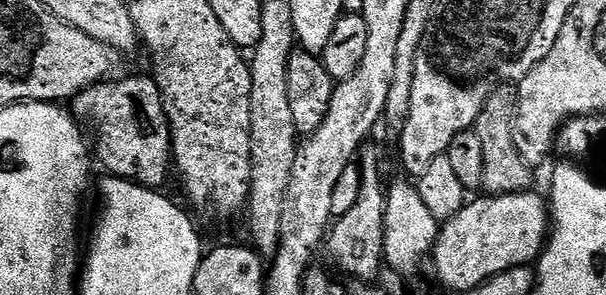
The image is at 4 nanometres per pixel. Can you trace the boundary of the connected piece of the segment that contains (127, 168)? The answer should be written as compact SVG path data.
M129 75L85 88L70 100L69 107L76 119L95 130L93 151L97 159L99 154L108 176L159 189L164 186L162 183L167 174L173 171L171 126L167 124L161 93L154 78Z

